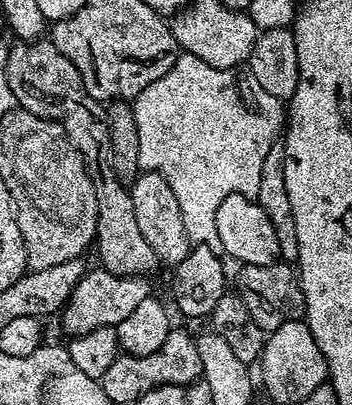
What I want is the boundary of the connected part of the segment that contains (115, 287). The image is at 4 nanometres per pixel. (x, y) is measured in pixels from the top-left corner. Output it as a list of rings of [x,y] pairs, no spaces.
[[[100,267],[90,268],[60,310],[61,325],[69,332],[70,338],[95,331],[99,327],[115,327],[123,323],[123,319],[127,319],[127,315],[131,315],[131,311],[135,311],[143,299],[151,296],[149,283],[149,277],[120,277]]]

